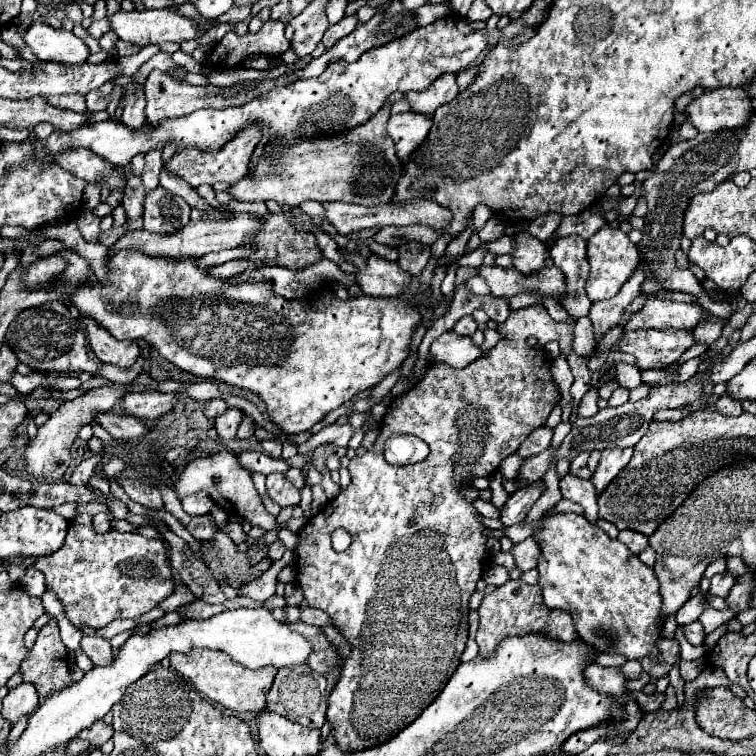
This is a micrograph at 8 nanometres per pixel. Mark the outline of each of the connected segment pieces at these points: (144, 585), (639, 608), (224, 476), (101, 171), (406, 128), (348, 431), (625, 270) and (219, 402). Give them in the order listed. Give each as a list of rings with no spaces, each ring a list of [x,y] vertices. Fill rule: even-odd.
[[[87,513],[79,515],[69,523],[69,531],[63,547],[47,557],[39,557],[33,563],[45,575],[47,589],[55,591],[61,599],[67,619],[79,627],[89,625],[93,629],[105,627],[115,619],[137,619],[143,613],[157,607],[163,599],[167,599],[175,591],[175,579],[171,575],[171,565],[167,559],[167,547],[161,539],[147,539],[139,533],[119,533],[115,529],[107,533],[95,533],[91,527],[91,517]]]
[[[569,473],[559,481],[559,489],[563,499],[575,501],[585,509],[587,519],[575,513],[551,513],[543,517],[543,525],[533,533],[541,549],[537,571],[543,603],[551,609],[567,609],[573,615],[579,637],[605,653],[619,653],[627,659],[645,655],[659,659],[655,641],[661,637],[661,595],[653,569],[643,565],[627,545],[607,537],[601,527],[591,525],[597,523],[599,509],[591,479],[579,479]],[[597,631],[605,637],[599,637]]]
[[[221,451],[221,453],[215,453],[215,455],[207,457],[207,459],[189,461],[185,471],[181,471],[179,479],[173,483],[173,489],[175,489],[179,499],[183,499],[187,495],[193,495],[197,491],[203,491],[219,507],[223,507],[227,513],[239,515],[239,517],[251,521],[251,525],[255,525],[255,527],[263,527],[267,531],[275,529],[275,517],[267,513],[259,493],[255,491],[255,485],[253,485],[253,479],[251,479],[251,471],[243,469],[239,465],[239,461],[237,461],[237,455],[231,453],[231,451]]]
[[[83,147],[67,149],[61,155],[55,155],[53,159],[57,165],[71,171],[79,179],[85,179],[87,183],[99,183],[101,185],[101,181],[97,181],[97,177],[103,175],[111,189],[119,189],[121,179],[125,177],[121,167],[115,167],[115,165],[103,161],[99,155],[91,153],[91,149],[83,149]]]
[[[399,113],[389,119],[387,133],[395,141],[397,157],[401,163],[405,163],[407,157],[411,157],[411,153],[425,141],[429,129],[431,119],[419,113]]]
[[[333,423],[333,425],[325,427],[325,429],[321,429],[317,435],[313,435],[307,443],[303,443],[303,445],[299,447],[299,455],[309,455],[309,453],[313,453],[319,445],[329,443],[329,441],[335,443],[337,447],[347,447],[351,435],[353,435],[353,427],[351,427],[351,425],[337,425],[337,423]]]
[[[605,225],[593,237],[587,239],[587,261],[591,265],[591,273],[585,283],[587,297],[591,301],[601,301],[601,299],[609,299],[609,297],[617,295],[619,289],[627,283],[627,277],[631,277],[639,265],[639,251],[629,241],[627,233],[623,233],[617,227]]]
[[[211,399],[209,405],[205,405],[205,415],[211,417],[211,419],[219,417],[219,415],[225,413],[225,411],[227,411],[227,403],[225,403],[223,399]]]

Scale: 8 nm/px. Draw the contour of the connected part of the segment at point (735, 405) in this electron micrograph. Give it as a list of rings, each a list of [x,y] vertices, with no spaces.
[[[723,393],[719,397],[719,401],[715,403],[715,409],[721,411],[721,415],[729,415],[729,417],[737,417],[743,413],[741,403],[739,401],[731,401],[731,397],[727,397],[727,393]]]

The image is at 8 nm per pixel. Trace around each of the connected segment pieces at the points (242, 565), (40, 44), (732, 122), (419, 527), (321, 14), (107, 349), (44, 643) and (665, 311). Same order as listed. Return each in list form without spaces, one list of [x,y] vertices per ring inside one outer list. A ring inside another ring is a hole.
[[[217,533],[211,543],[201,543],[201,553],[219,583],[227,581],[233,589],[239,589],[243,583],[255,579],[249,575],[251,563],[247,555],[241,553],[225,533]]]
[[[31,23],[25,33],[25,43],[39,61],[57,61],[67,65],[85,63],[91,55],[89,47],[65,29],[53,29],[43,23]]]
[[[741,87],[733,89],[713,89],[705,91],[701,97],[693,99],[687,109],[687,121],[699,131],[719,131],[719,129],[735,129],[747,121],[751,115],[751,103],[747,93]]]
[[[529,305],[529,307],[523,307],[523,309],[517,309],[517,311],[511,311],[507,321],[503,325],[499,325],[499,333],[505,335],[505,339],[501,339],[501,343],[497,343],[489,353],[485,353],[483,357],[479,357],[479,361],[473,361],[469,367],[465,369],[451,369],[447,365],[441,365],[441,363],[433,363],[433,365],[427,365],[425,371],[423,371],[423,377],[403,395],[395,397],[393,403],[389,405],[387,409],[387,415],[383,417],[383,427],[379,431],[379,437],[375,439],[373,443],[373,449],[371,451],[365,451],[363,455],[357,455],[351,459],[349,463],[349,473],[351,473],[351,485],[347,489],[343,489],[339,493],[339,497],[335,497],[333,501],[329,501],[321,513],[317,513],[315,517],[311,517],[307,521],[307,525],[303,527],[303,531],[299,533],[299,545],[297,545],[297,581],[303,589],[303,595],[307,599],[307,603],[315,609],[321,609],[325,611],[329,617],[331,617],[331,623],[333,627],[339,629],[339,633],[347,639],[347,643],[351,645],[351,653],[347,659],[343,659],[343,665],[341,665],[341,673],[339,673],[339,681],[335,683],[335,687],[331,689],[329,693],[329,699],[327,699],[327,721],[331,725],[331,733],[339,745],[339,749],[343,753],[355,753],[359,749],[369,749],[369,747],[377,747],[377,745],[383,745],[387,743],[391,737],[395,737],[401,729],[405,729],[409,723],[413,723],[421,713],[423,709],[427,709],[435,697],[443,691],[443,687],[447,685],[449,677],[455,673],[457,665],[461,663],[461,653],[465,649],[465,643],[467,643],[467,633],[469,633],[469,625],[467,625],[467,613],[469,613],[469,597],[471,593],[475,591],[475,585],[477,581],[481,579],[483,575],[483,565],[485,565],[485,559],[487,559],[487,547],[485,547],[485,533],[483,533],[483,525],[479,523],[479,513],[475,513],[475,507],[459,493],[463,487],[469,485],[469,481],[473,477],[487,477],[491,475],[499,463],[507,457],[507,455],[513,455],[519,445],[523,443],[523,439],[537,427],[545,425],[545,419],[549,417],[551,409],[555,407],[557,403],[557,397],[559,397],[559,391],[551,379],[551,361],[543,355],[543,345],[549,341],[549,339],[557,339],[559,341],[559,347],[561,347],[561,353],[567,357],[571,349],[571,341],[573,341],[573,325],[575,321],[565,321],[565,323],[555,323],[547,309],[543,305]],[[533,335],[537,337],[537,345],[535,347],[529,347],[525,343],[525,339]],[[395,433],[409,433],[409,435],[417,435],[419,439],[425,439],[425,443],[429,445],[429,455],[425,461],[421,463],[415,463],[415,465],[405,465],[405,467],[395,467],[395,465],[389,465],[385,459],[383,459],[383,443],[395,435]],[[335,529],[345,529],[349,535],[351,535],[351,545],[347,551],[335,555],[335,549],[331,547],[331,533]]]
[[[315,1],[315,3],[307,5],[301,15],[297,15],[289,21],[289,25],[293,25],[293,29],[295,29],[295,35],[291,39],[293,51],[299,57],[309,55],[315,49],[315,45],[321,41],[323,33],[329,27],[323,3]]]
[[[83,319],[83,321],[87,327],[87,333],[89,333],[89,345],[91,345],[93,353],[99,357],[99,361],[127,369],[139,359],[139,347],[135,341],[119,341],[119,339],[111,337],[93,319]]]
[[[51,619],[39,631],[33,649],[21,663],[21,673],[23,681],[33,683],[41,697],[49,697],[49,693],[55,693],[71,683],[67,647],[59,637],[59,627],[55,619]]]
[[[645,295],[647,303],[641,311],[637,311],[629,323],[625,325],[624,332],[637,329],[695,329],[699,323],[707,319],[707,311],[699,305],[691,303],[673,303],[661,301],[651,295]]]

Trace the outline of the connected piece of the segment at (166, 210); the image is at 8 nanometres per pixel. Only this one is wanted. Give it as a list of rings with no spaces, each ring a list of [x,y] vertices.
[[[157,187],[147,193],[145,197],[145,229],[149,233],[159,235],[171,235],[183,229],[189,223],[191,207],[173,193],[163,191],[163,187]]]

